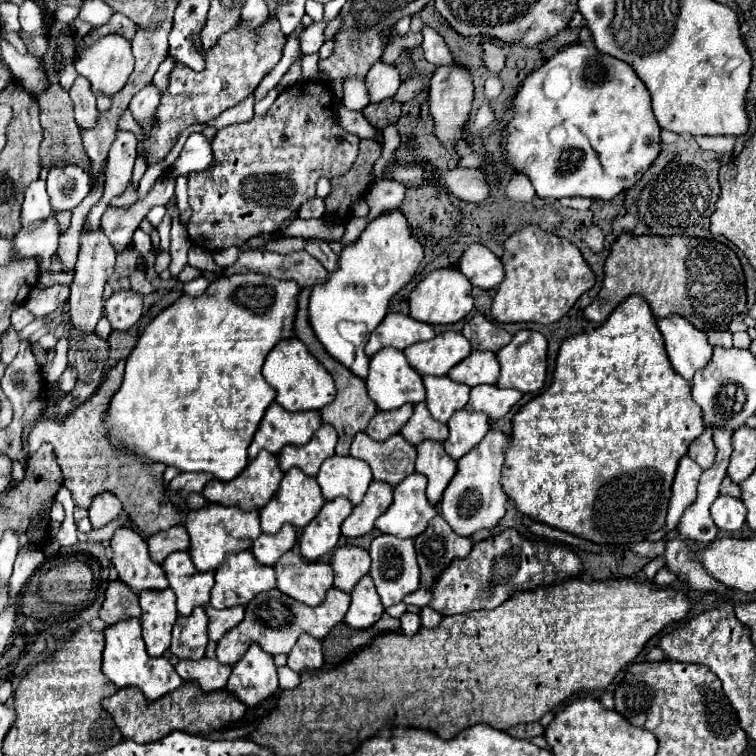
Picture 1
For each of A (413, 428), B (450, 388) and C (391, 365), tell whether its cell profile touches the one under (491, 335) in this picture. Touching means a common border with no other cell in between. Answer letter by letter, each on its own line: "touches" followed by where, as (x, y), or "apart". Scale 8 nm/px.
A: apart
B: apart
C: apart

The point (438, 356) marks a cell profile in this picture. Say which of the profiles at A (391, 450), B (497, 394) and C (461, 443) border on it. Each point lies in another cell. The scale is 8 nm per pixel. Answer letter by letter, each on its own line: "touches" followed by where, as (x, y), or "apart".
A: apart
B: apart
C: apart

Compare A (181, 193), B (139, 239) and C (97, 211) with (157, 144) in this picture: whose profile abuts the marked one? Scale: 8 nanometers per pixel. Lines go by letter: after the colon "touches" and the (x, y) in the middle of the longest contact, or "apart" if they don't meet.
A: apart
B: apart
C: touches (135, 147)

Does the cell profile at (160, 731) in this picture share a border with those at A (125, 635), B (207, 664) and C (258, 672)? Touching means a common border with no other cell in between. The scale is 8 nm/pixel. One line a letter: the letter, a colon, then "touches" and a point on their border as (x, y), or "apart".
A: touches (143, 693)
B: touches (201, 689)
C: touches (236, 697)

